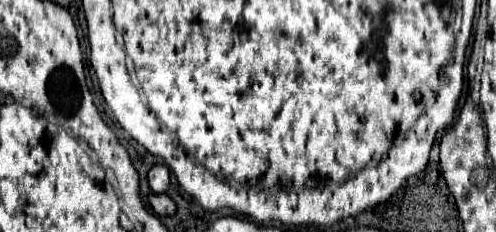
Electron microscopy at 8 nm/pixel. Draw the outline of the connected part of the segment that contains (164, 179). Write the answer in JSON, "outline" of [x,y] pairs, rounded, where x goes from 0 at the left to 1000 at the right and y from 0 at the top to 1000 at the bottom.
{"outline":[[[315,707],[306,716],[306,733],[298,741],[298,793],[306,810],[306,828],[315,836],[327,836],[339,819],[339,793],[343,793],[343,741],[331,707]]]}

